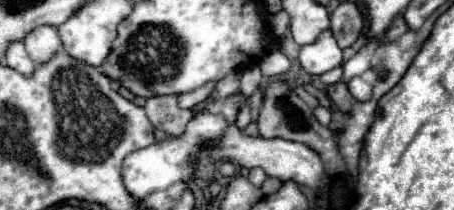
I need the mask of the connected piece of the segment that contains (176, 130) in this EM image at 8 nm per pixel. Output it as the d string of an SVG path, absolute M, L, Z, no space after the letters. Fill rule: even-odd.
M166 95L166 97L150 97L144 105L148 119L152 125L172 137L178 137L186 131L186 125L196 117L196 111L182 109L178 105L180 95Z

